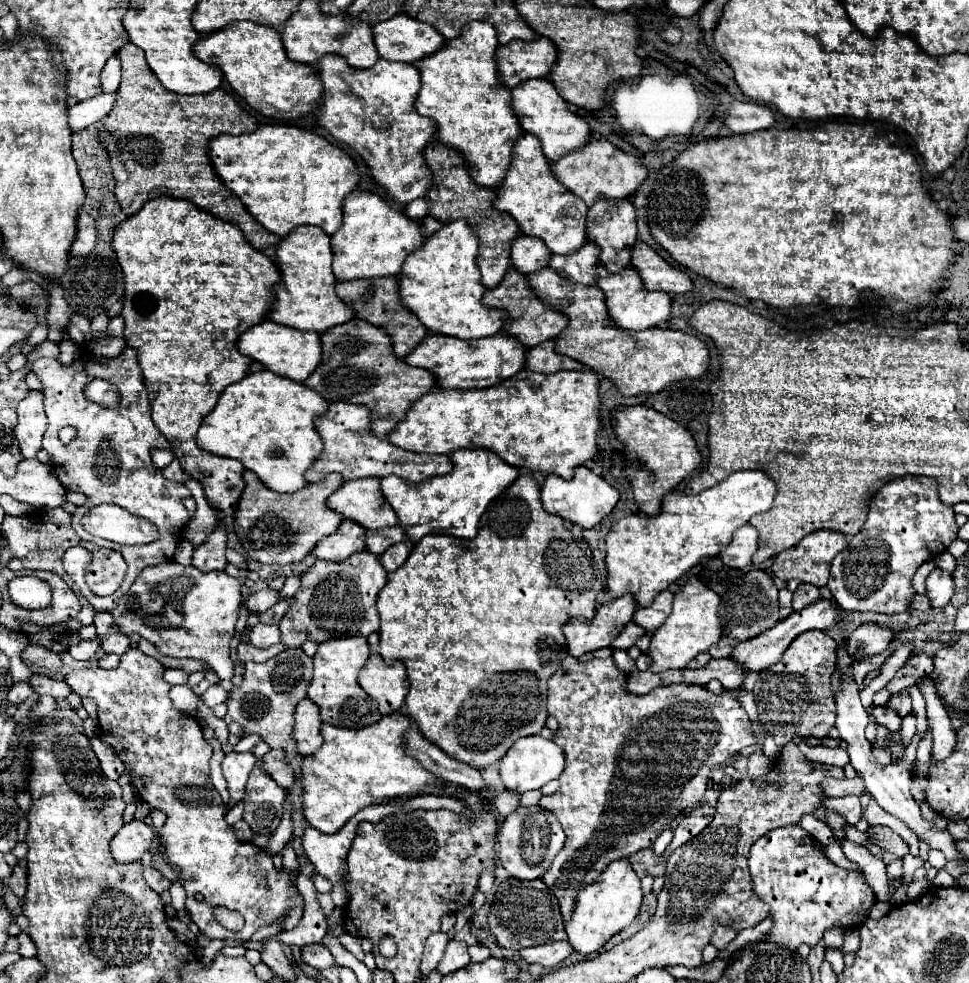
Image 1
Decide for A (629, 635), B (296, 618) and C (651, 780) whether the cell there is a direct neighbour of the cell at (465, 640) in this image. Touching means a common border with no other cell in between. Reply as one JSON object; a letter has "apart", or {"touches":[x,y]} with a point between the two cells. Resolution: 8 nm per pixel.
{"A":"apart","B":{"touches":[376,601]},"C":{"touches":[547,685]}}

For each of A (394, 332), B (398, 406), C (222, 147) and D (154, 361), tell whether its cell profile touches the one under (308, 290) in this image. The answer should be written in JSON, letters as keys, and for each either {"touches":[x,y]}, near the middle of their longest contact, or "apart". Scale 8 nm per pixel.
{"A":{"touches":[342,300]},"B":{"touches":[336,325]},"C":{"touches":[309,225]},"D":{"touches":[273,286]}}

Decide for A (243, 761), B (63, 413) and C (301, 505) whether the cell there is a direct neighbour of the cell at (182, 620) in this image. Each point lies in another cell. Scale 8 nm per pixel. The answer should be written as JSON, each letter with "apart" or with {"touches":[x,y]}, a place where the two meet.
{"A":"apart","B":{"touches":[134,580]},"C":"apart"}

